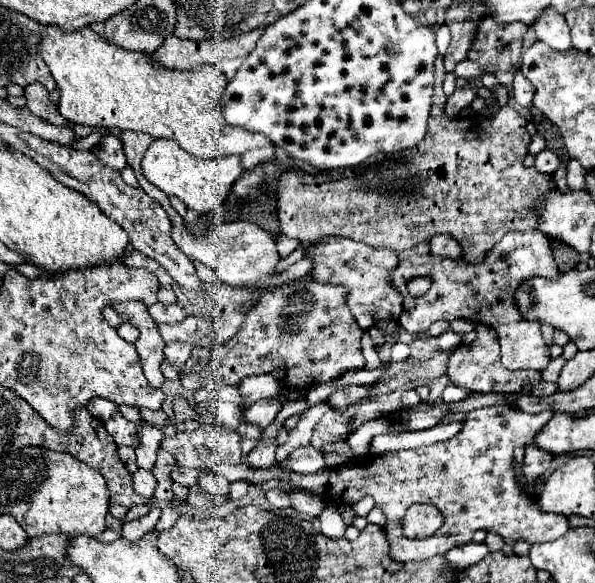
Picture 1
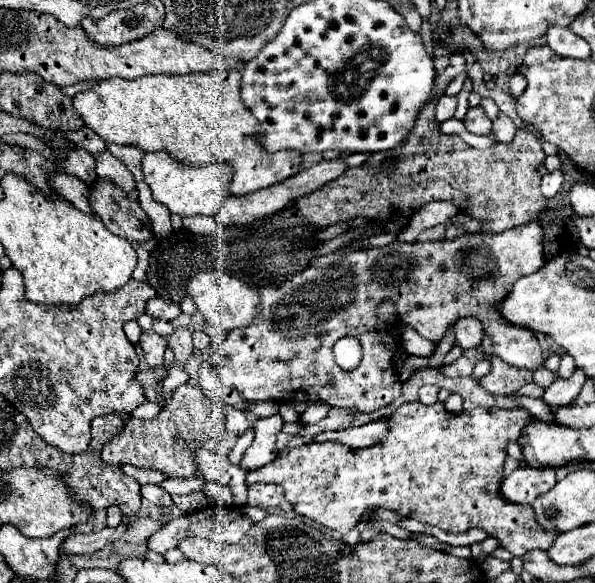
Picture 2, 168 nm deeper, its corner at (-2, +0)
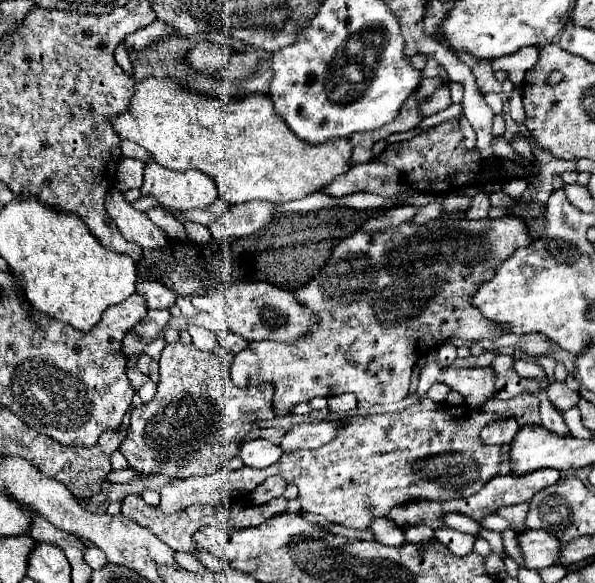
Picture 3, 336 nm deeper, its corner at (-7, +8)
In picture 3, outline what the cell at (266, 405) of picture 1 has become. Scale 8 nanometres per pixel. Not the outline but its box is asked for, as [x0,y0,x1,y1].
[239,440,283,468]

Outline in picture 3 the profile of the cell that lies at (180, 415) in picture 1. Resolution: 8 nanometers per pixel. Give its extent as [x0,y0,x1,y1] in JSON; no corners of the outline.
[119,342,273,478]

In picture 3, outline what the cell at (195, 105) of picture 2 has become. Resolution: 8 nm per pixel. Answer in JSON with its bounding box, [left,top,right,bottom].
[111,78,353,204]

